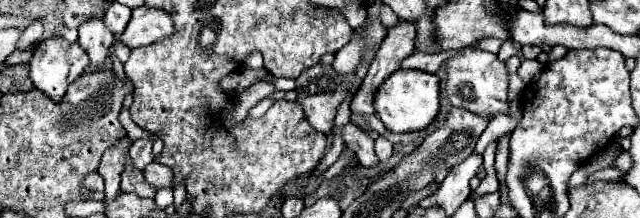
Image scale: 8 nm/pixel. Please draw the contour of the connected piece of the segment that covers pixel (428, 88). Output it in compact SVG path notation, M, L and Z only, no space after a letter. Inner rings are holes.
M398 69L380 93L376 93L376 113L384 121L388 131L394 133L414 133L424 131L440 113L440 79L438 75L424 71L406 71Z

